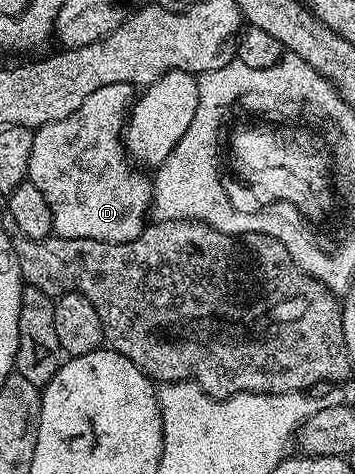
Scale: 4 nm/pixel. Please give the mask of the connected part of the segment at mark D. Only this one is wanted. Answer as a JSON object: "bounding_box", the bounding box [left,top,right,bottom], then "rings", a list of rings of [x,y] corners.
{"bounding_box":[27,83,153,243],"rings":[[[130,83],[101,85],[97,93],[89,93],[89,97],[85,97],[81,109],[35,131],[27,178],[41,189],[41,197],[45,197],[49,213],[53,213],[53,231],[58,238],[120,243],[133,241],[133,237],[148,226],[153,183],[148,176],[147,179],[143,176],[146,174],[142,170],[133,166],[123,141],[125,124],[136,95],[136,88]]]}

